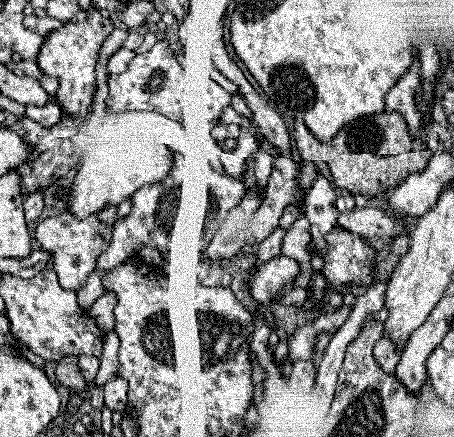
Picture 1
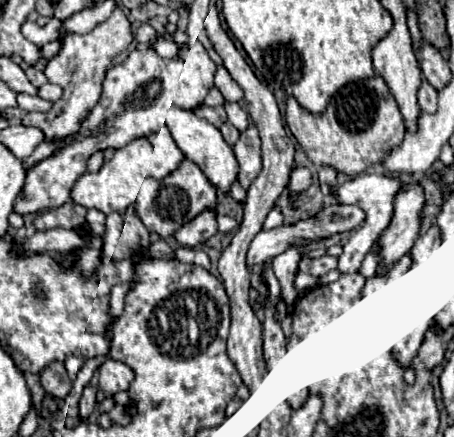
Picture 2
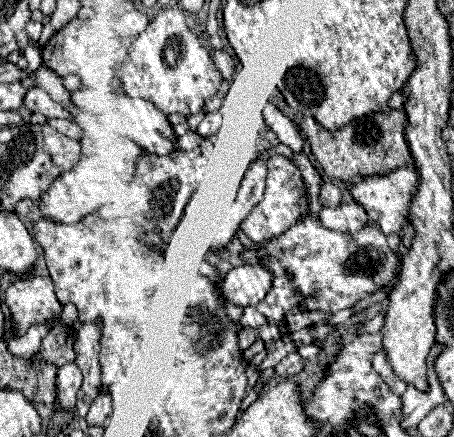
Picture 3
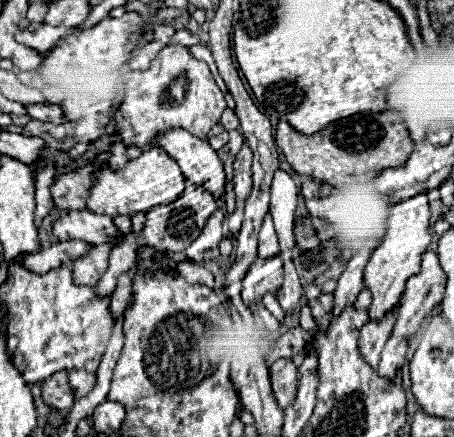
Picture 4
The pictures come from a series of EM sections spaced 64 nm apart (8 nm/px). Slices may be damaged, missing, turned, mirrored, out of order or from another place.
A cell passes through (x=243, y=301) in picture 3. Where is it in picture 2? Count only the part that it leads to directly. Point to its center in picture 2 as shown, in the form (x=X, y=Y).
(x=266, y=245)

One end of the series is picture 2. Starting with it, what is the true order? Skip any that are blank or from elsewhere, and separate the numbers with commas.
2, 4, 1, 3

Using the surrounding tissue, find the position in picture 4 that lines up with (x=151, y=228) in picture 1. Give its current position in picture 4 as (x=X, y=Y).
(x=165, y=232)

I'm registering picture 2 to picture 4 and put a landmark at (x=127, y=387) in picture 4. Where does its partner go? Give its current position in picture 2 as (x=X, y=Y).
(x=133, y=350)

